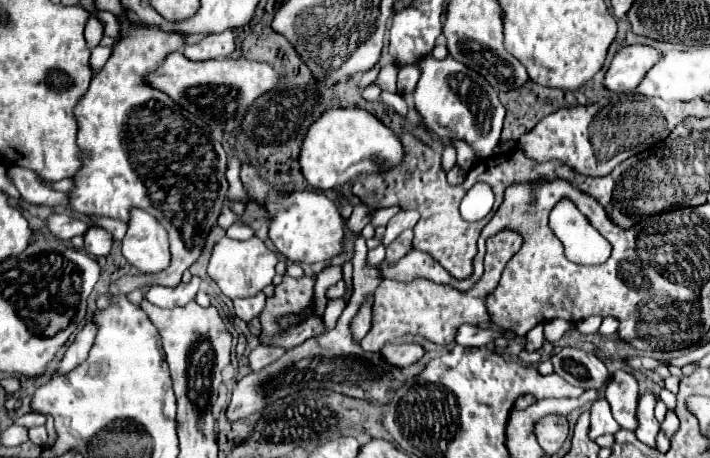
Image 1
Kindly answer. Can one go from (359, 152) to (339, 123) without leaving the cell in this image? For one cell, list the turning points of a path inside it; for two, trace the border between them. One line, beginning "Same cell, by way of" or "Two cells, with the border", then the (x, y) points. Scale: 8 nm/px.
Same cell, by way of (346, 138)

